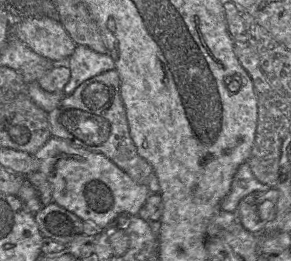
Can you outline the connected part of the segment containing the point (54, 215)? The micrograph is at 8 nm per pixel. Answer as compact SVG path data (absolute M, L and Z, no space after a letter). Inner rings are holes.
M53 201L34 215L42 236L63 245L82 233L83 220Z

